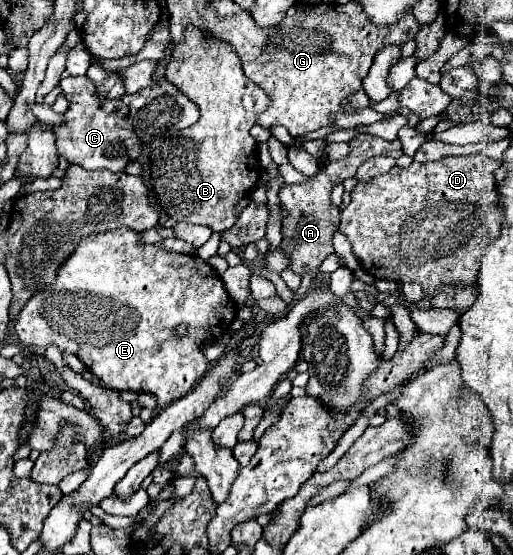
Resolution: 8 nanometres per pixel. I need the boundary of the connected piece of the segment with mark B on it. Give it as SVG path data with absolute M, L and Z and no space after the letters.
M194 26L184 32L184 42L176 46L174 60L166 68L166 80L170 80L170 84L174 84L198 106L200 118L196 124L180 130L176 136L162 136L146 144L150 150L152 194L160 210L168 218L186 224L204 224L212 232L224 232L238 220L238 202L258 186L262 168L258 166L258 148L256 140L250 136L250 128L256 124L258 116L270 106L270 96L258 84L250 82L244 76L240 60L228 44L206 38Z

